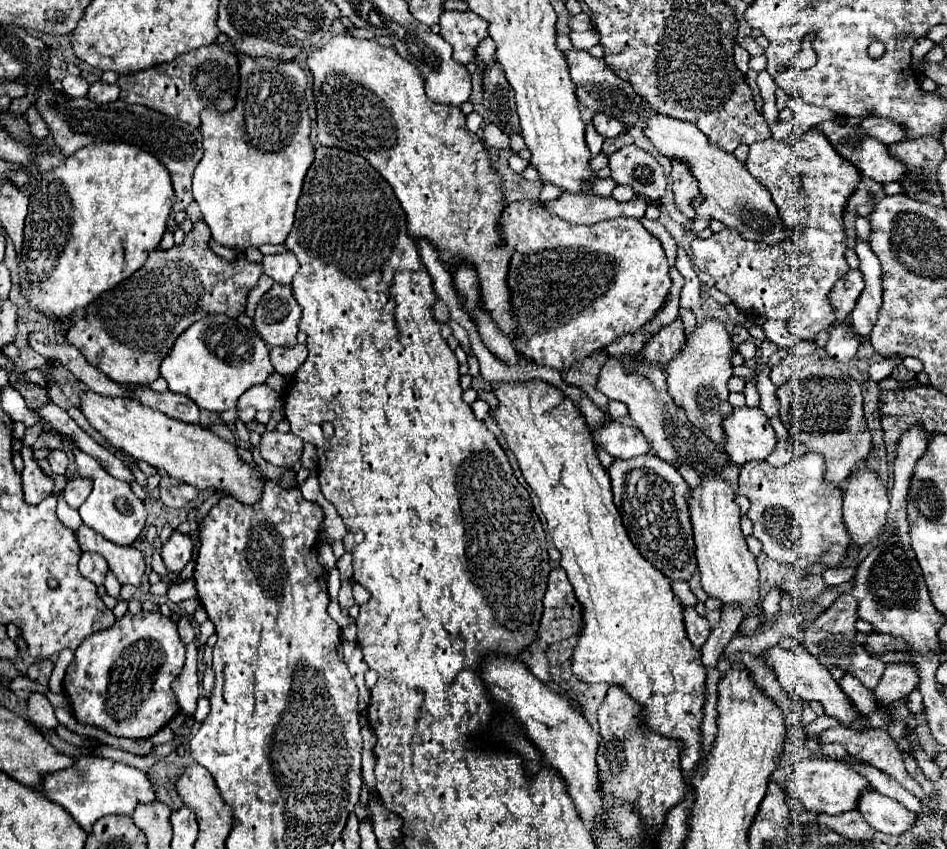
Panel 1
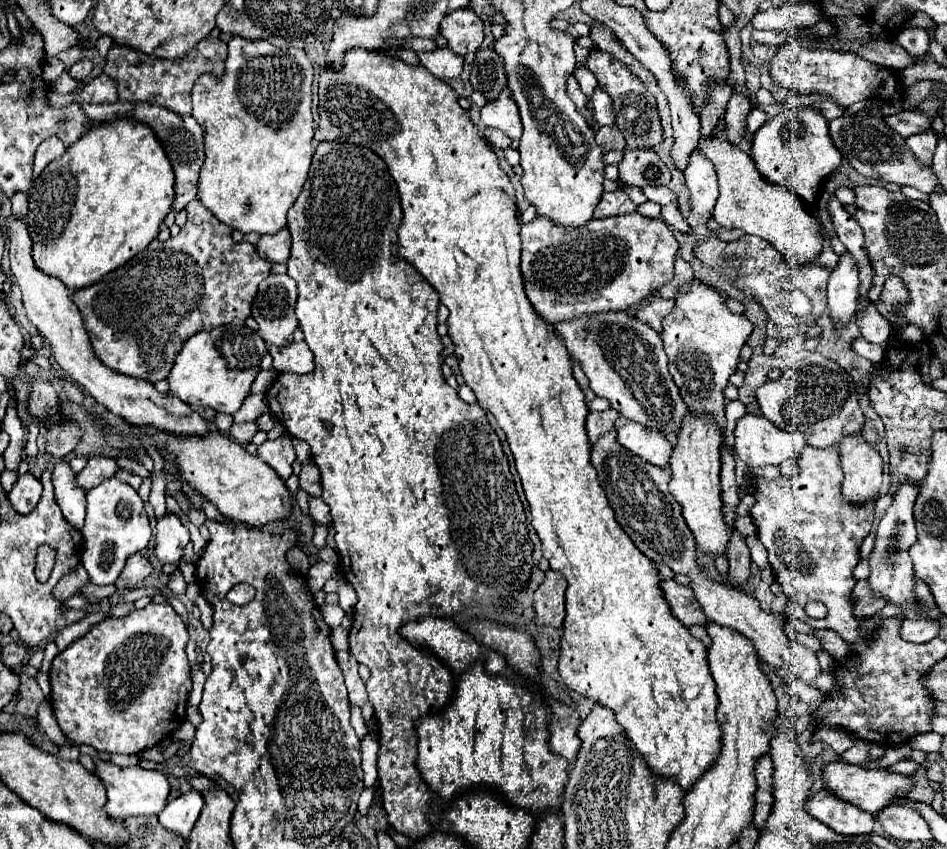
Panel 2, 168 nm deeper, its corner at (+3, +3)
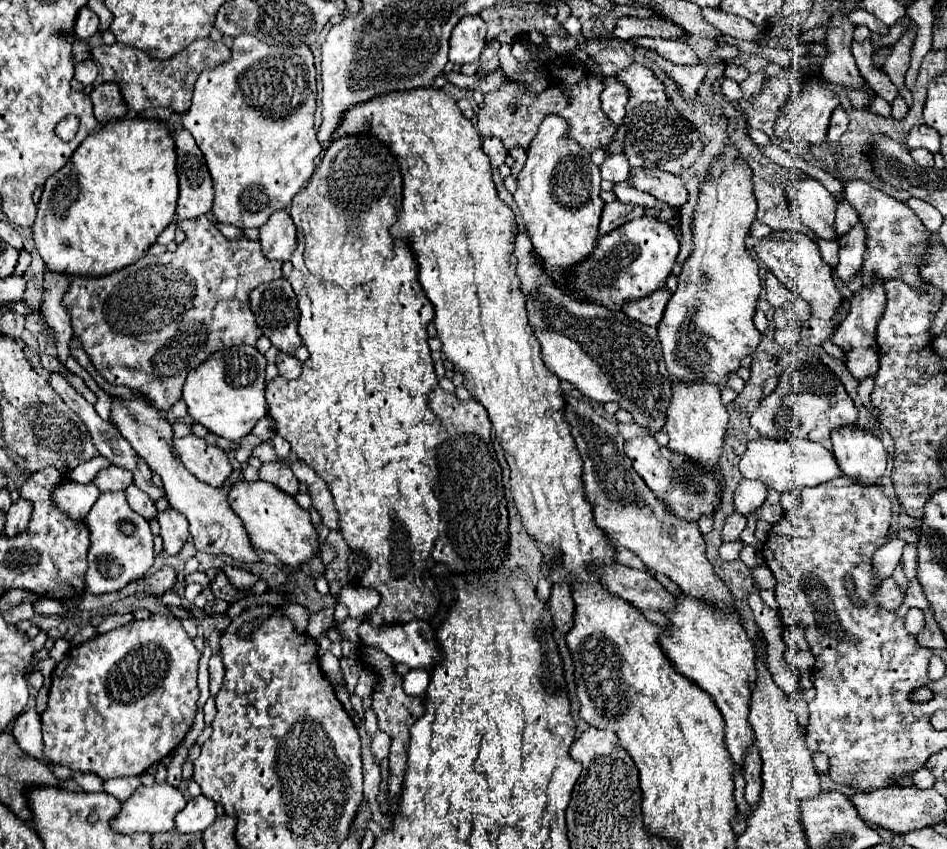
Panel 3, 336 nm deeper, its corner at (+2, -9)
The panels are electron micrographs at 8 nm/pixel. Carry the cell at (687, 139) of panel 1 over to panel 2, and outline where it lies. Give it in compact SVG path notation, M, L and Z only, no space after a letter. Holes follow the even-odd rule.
M716 137L710 141L702 141L700 149L708 159L712 159L718 175L720 197L712 213L716 223L726 229L744 229L748 235L766 239L778 253L782 253L788 267L800 269L804 265L818 263L824 235L820 233L818 221L798 205L792 191L766 181L756 169L752 157L730 141Z

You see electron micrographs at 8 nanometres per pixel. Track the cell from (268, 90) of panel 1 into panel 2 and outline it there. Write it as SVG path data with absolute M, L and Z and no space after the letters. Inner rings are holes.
M234 35L228 43L228 59L222 77L200 75L192 87L194 119L204 129L206 161L200 171L198 199L216 219L242 233L276 233L286 225L288 207L296 201L312 163L314 119L310 113L314 69L304 49L274 47L266 39L250 41Z

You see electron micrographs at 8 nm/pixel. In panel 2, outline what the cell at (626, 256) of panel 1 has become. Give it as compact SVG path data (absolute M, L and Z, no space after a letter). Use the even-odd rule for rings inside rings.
M628 213L606 219L590 219L580 227L552 227L548 219L536 217L528 225L522 225L522 275L530 303L552 325L560 319L572 319L576 315L592 315L600 311L626 311L644 297L656 293L666 281L674 277L674 259L678 253L678 241L672 229L662 219L648 219L640 213Z

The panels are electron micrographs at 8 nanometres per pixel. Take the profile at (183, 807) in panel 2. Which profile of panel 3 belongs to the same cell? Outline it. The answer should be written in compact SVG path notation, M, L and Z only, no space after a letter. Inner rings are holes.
M205 795L189 799L187 807L177 813L175 817L175 831L177 833L201 833L215 821L215 801L207 799Z

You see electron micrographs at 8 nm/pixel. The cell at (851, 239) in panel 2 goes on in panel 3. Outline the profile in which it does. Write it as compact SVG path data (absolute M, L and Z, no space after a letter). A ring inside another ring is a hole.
M795 177L787 187L787 199L795 215L813 229L817 237L835 239L837 199L817 179Z

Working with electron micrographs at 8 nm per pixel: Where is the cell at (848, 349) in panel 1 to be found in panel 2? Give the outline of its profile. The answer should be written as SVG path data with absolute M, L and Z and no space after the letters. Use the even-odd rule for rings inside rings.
M844 251L832 269L830 281L828 281L828 307L832 311L832 319L836 327L852 321L856 311L856 297L858 297L858 265L856 259Z

